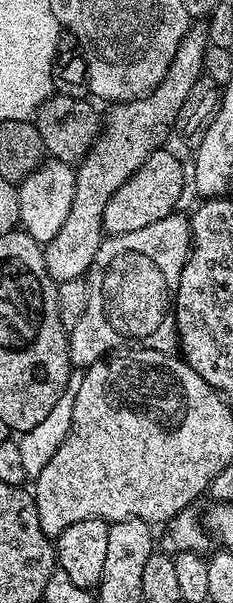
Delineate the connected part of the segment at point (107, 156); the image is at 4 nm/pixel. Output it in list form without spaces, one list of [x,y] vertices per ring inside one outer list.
[[[193,26],[184,40],[178,45],[178,53],[174,53],[174,61],[170,61],[170,69],[166,69],[166,77],[150,92],[143,95],[141,99],[129,99],[127,103],[114,103],[105,110],[102,115],[102,130],[96,136],[92,148],[86,152],[84,158],[80,160],[75,168],[76,184],[74,185],[74,205],[70,205],[70,213],[66,216],[66,221],[62,229],[58,229],[58,237],[54,237],[44,247],[44,261],[49,275],[57,281],[65,279],[78,279],[87,272],[88,267],[94,261],[94,253],[98,253],[102,240],[105,238],[104,222],[102,213],[106,209],[106,201],[114,197],[118,191],[118,185],[123,183],[144,164],[146,157],[150,153],[161,150],[168,139],[168,134],[173,134],[176,126],[176,118],[186,105],[186,97],[190,97],[190,89],[204,75],[204,54],[210,46],[208,32],[203,26]]]

